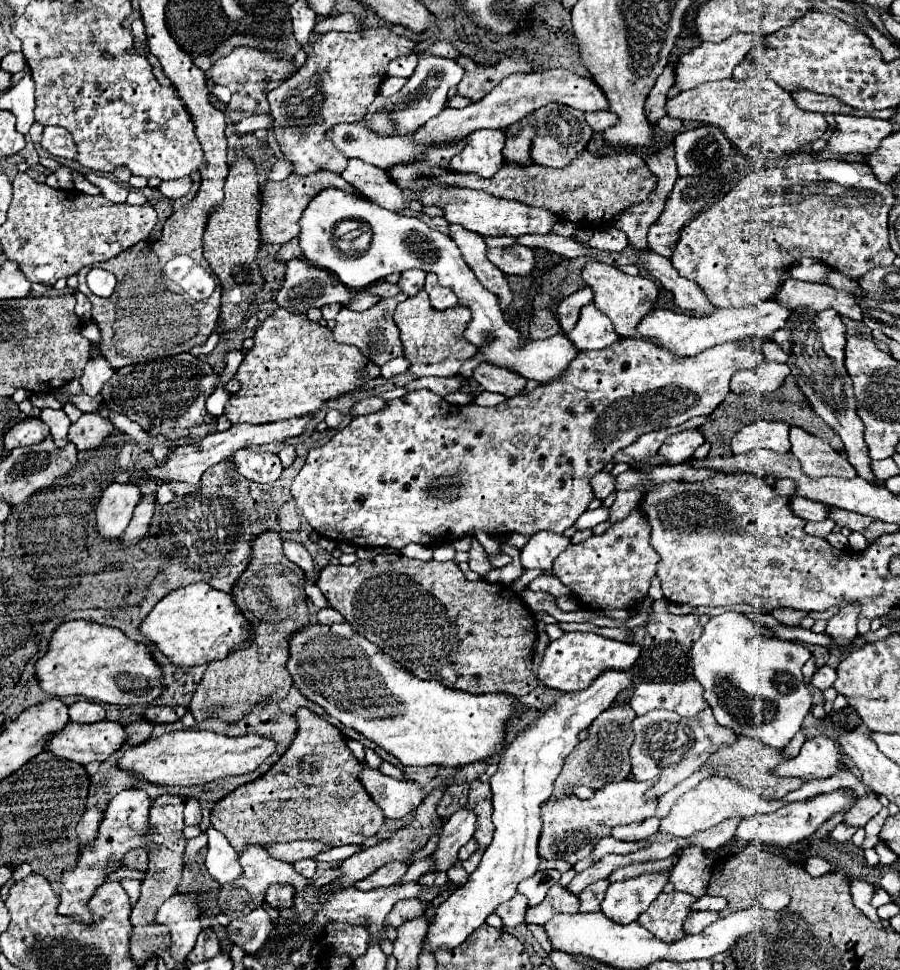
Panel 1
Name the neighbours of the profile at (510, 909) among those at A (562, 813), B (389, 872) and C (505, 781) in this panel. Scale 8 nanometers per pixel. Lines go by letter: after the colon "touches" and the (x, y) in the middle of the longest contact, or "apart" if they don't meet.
A: apart
B: apart
C: touches (504, 901)

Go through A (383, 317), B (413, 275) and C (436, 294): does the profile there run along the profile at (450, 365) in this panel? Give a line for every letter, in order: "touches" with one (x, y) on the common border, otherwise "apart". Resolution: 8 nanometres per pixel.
A: touches (397, 326)
B: touches (416, 293)
C: touches (433, 306)

